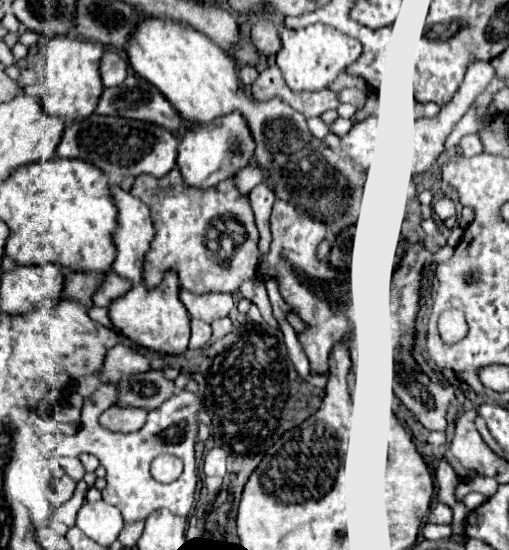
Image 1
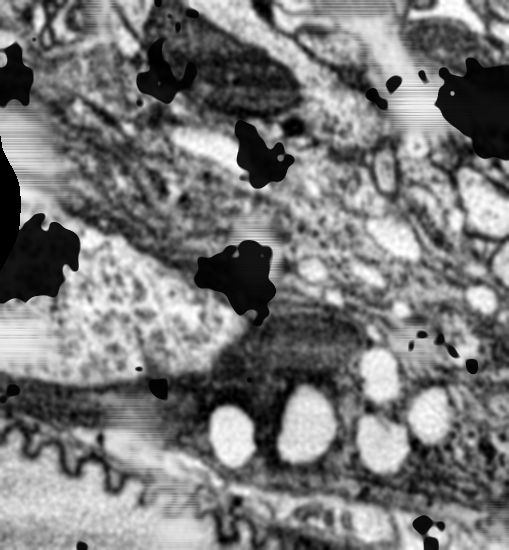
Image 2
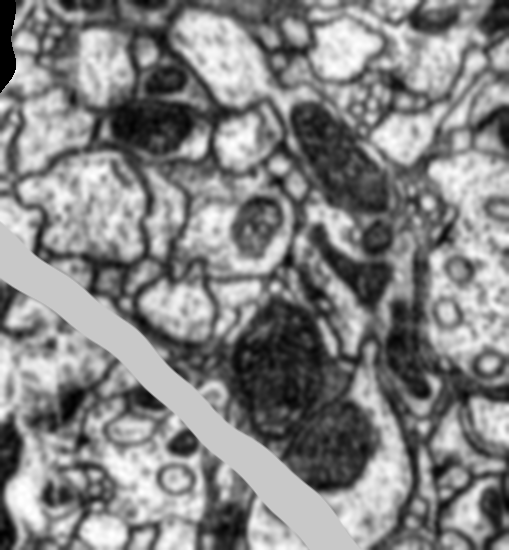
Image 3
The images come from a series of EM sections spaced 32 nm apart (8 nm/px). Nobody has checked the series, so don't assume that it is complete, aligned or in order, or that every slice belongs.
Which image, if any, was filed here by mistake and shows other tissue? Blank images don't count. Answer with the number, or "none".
2

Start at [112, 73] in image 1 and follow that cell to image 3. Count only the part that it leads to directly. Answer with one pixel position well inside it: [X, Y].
[146, 51]

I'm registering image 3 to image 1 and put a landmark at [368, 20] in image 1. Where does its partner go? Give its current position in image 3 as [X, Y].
[391, 13]

